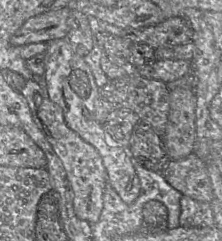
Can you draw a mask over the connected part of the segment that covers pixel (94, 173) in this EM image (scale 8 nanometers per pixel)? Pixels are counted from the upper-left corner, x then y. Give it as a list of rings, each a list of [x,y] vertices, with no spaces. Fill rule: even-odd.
[[[42,79],[27,80],[20,92],[27,100],[35,123],[45,134],[63,164],[73,191],[73,208],[76,216],[86,220],[90,225],[96,223],[103,210],[105,189],[109,185],[108,174],[99,152],[69,128],[61,107],[49,98]]]

